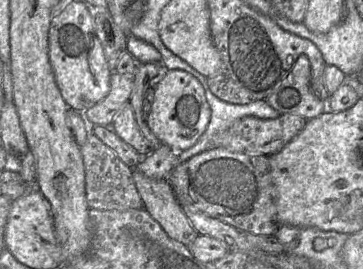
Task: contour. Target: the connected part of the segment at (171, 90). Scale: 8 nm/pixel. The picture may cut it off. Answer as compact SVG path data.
M167 70L155 86L147 125L157 139L180 153L194 146L205 132L211 110L201 83L183 70Z

